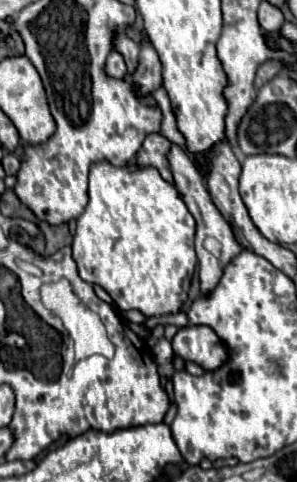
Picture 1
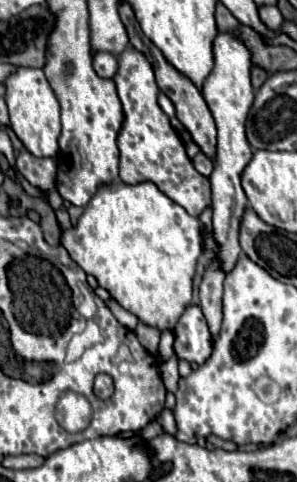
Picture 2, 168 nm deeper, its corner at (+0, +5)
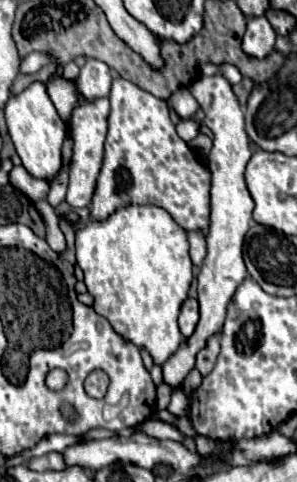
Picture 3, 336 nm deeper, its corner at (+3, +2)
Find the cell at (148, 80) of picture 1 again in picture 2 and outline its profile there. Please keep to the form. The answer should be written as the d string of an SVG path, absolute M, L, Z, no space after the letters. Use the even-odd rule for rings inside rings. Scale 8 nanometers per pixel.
M128 47L118 57L118 73L114 83L122 103L122 129L118 133L120 149L120 181L126 185L138 185L144 181L154 183L164 195L182 205L192 217L198 217L210 205L210 181L200 175L186 155L184 143L178 131L170 125L168 115L158 105L158 85L152 65L134 47Z

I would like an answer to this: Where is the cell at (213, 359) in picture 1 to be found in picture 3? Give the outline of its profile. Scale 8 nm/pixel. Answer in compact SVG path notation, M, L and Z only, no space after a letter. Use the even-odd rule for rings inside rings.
M187 298L181 306L179 314L179 330L183 338L191 338L191 332L195 332L195 324L199 322L199 304L193 298Z

